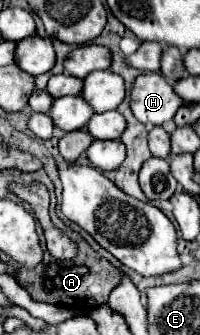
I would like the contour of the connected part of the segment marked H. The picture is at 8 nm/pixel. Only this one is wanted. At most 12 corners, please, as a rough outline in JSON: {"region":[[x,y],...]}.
{"region":[[157,72],[137,76],[131,110],[145,126],[173,120],[183,100]]}

